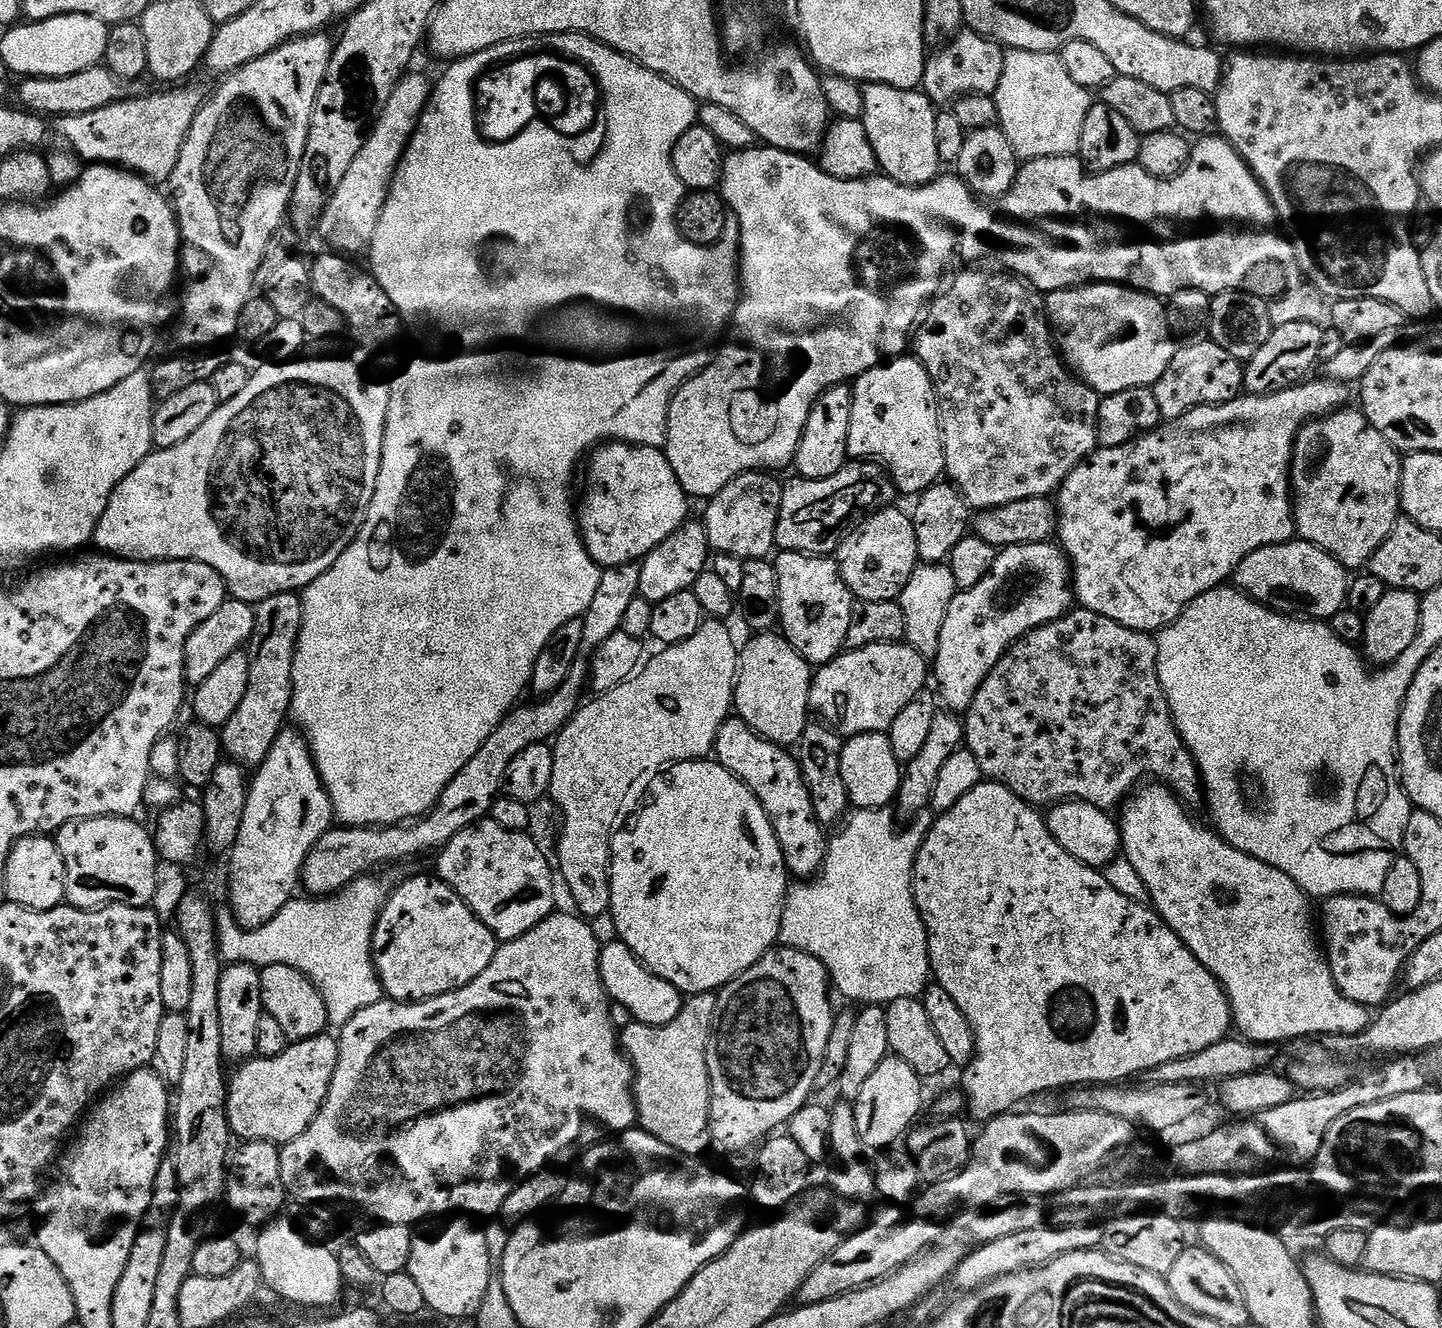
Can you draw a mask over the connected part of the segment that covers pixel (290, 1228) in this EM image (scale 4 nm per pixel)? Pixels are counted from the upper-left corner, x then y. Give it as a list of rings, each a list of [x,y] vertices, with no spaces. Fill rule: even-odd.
[[[277,1218],[261,1227],[256,1240],[256,1253],[254,1259],[260,1268],[260,1279],[276,1296],[281,1296],[284,1300],[289,1300],[292,1304],[297,1304],[300,1308],[324,1308],[320,1310],[328,1310],[332,1303],[340,1296],[340,1291],[345,1291],[346,1285],[340,1267],[338,1266],[338,1258],[333,1249],[328,1249],[320,1242],[313,1242],[304,1237],[303,1232],[295,1223],[292,1224],[285,1218]]]

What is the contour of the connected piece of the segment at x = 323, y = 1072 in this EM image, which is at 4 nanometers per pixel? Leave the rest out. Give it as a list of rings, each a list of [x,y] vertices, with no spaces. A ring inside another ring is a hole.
[[[325,1034],[289,1043],[278,1058],[253,1058],[241,1063],[227,1081],[228,1129],[233,1137],[240,1142],[257,1140],[277,1146],[294,1142],[314,1122],[318,1110],[322,1110],[322,1102],[326,1102],[338,1066],[339,1049],[339,1039]]]

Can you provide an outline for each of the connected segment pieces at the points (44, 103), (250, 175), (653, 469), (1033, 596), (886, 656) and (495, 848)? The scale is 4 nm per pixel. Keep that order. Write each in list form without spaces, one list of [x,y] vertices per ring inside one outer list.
[[[103,66],[78,70],[78,74],[69,76],[30,76],[21,79],[14,88],[14,96],[20,99],[19,107],[44,118],[90,114],[102,110],[102,106],[128,99],[133,92],[133,81],[118,78]]]
[[[309,34],[298,36],[295,40],[287,40],[282,46],[278,46],[270,54],[242,66],[237,72],[229,72],[223,77],[220,89],[209,95],[200,105],[196,117],[186,134],[186,140],[182,150],[178,154],[178,160],[170,178],[166,182],[167,191],[170,193],[170,203],[173,212],[176,213],[176,224],[180,227],[180,267],[183,272],[182,288],[184,284],[184,301],[178,304],[178,320],[180,316],[180,329],[176,332],[176,340],[184,350],[204,350],[209,346],[220,346],[223,340],[232,340],[236,335],[238,326],[238,314],[242,306],[246,306],[249,296],[253,295],[252,279],[257,279],[260,263],[264,261],[266,246],[272,237],[281,231],[286,217],[292,206],[292,194],[294,182],[302,162],[302,154],[306,150],[306,138],[310,134],[310,118],[314,114],[316,99],[320,93],[320,87],[324,84],[328,63],[332,57],[334,47],[333,37],[328,34]]]
[[[609,442],[599,445],[591,453],[587,464],[588,493],[585,494],[584,501],[579,501],[578,523],[590,558],[601,569],[643,561],[650,550],[666,542],[666,538],[670,538],[670,534],[677,532],[689,519],[690,497],[678,482],[667,455],[661,449],[647,448],[641,444]]]
[[[1052,542],[1010,546],[997,555],[994,566],[978,586],[957,591],[950,610],[946,610],[946,622],[942,625],[942,638],[938,641],[938,654],[934,661],[934,684],[938,689],[938,700],[947,711],[967,713],[974,702],[974,694],[986,682],[990,670],[1006,655],[1012,645],[1027,636],[1035,628],[1054,622],[1073,607],[1072,565],[1064,549]]]
[[[906,642],[898,644],[875,644],[865,648],[845,650],[834,657],[828,664],[819,665],[815,669],[808,707],[816,712],[821,721],[841,737],[861,736],[867,732],[887,733],[889,726],[902,714],[902,710],[910,702],[914,702],[917,694],[925,691],[930,680],[930,664],[918,650],[914,650]]]
[[[485,818],[477,824],[466,826],[462,834],[454,834],[454,838],[450,838],[447,846],[441,848],[435,857],[435,860],[437,859],[435,875],[455,890],[458,898],[462,898],[466,906],[470,906],[475,916],[496,935],[497,941],[500,942],[522,938],[522,934],[534,930],[538,922],[545,920],[558,908],[556,904],[558,880],[554,875],[553,865],[552,868],[548,865],[543,850],[530,837],[528,832],[506,830],[506,826],[498,826],[498,822]]]

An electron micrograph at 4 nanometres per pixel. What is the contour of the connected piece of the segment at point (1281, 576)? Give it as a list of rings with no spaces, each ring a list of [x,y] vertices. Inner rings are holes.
[[[1299,538],[1254,550],[1254,554],[1242,558],[1234,573],[1235,587],[1259,604],[1277,612],[1325,622],[1346,608],[1349,579],[1349,569],[1341,566],[1331,554]]]

